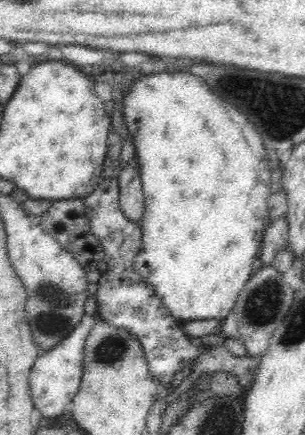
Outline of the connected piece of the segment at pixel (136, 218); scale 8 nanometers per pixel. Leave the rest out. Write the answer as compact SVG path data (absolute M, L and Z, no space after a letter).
M133 159L129 166L121 168L118 176L120 186L119 206L121 213L140 226L144 213L144 194L141 188L141 177L137 159Z

